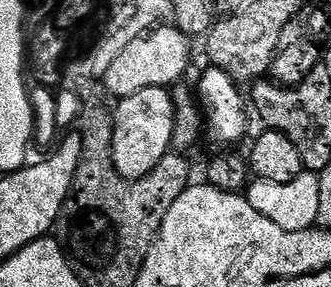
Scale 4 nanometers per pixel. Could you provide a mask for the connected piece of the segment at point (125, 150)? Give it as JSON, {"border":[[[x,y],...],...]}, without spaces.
{"border":[[[163,86],[142,88],[134,96],[126,96],[115,103],[114,164],[124,178],[141,178],[150,173],[163,160],[171,147],[171,132],[174,129],[174,104],[170,93]]]}

